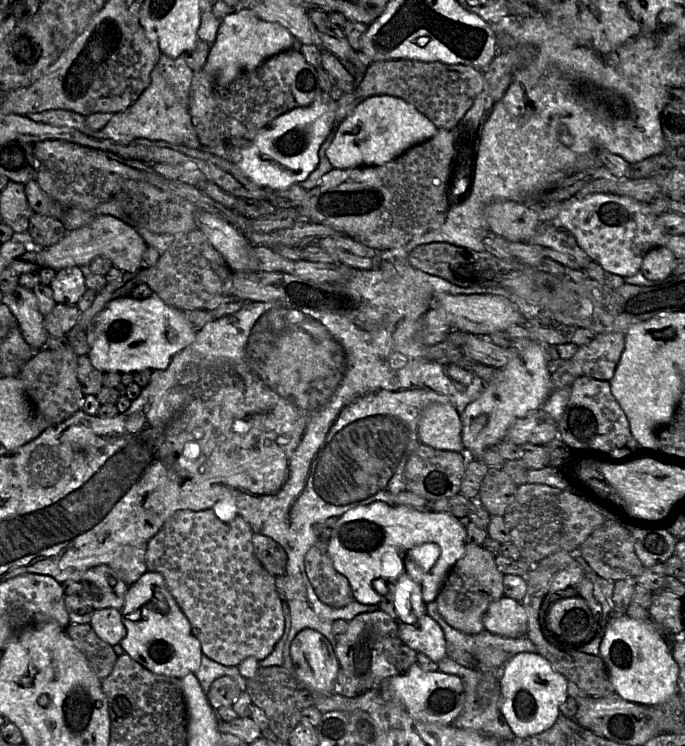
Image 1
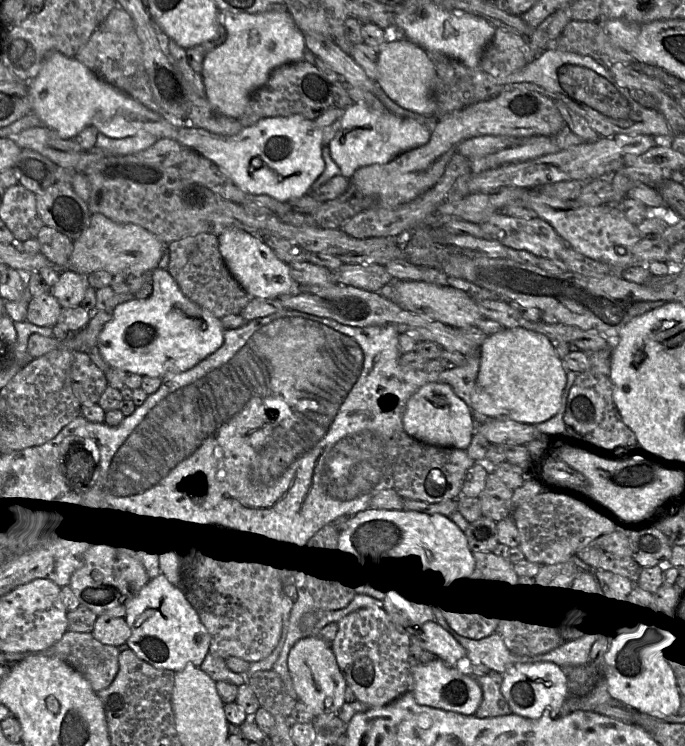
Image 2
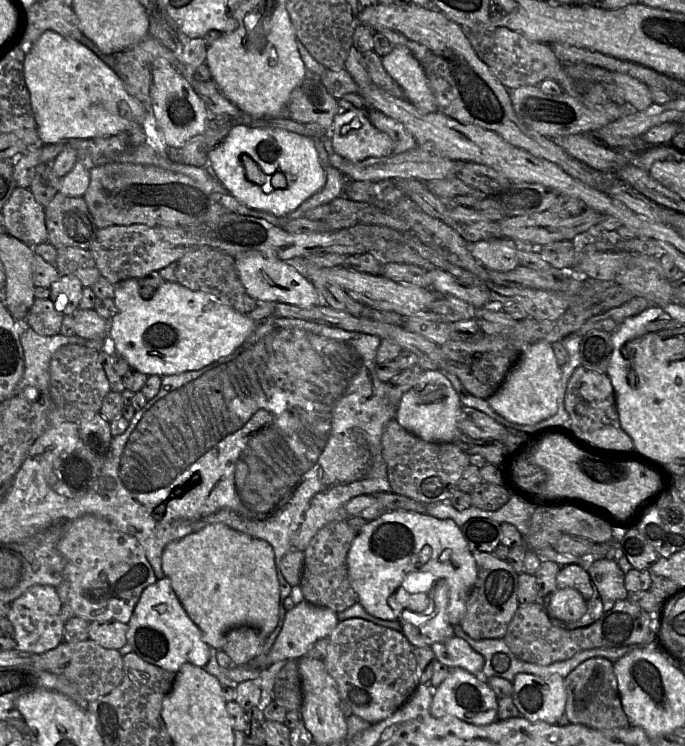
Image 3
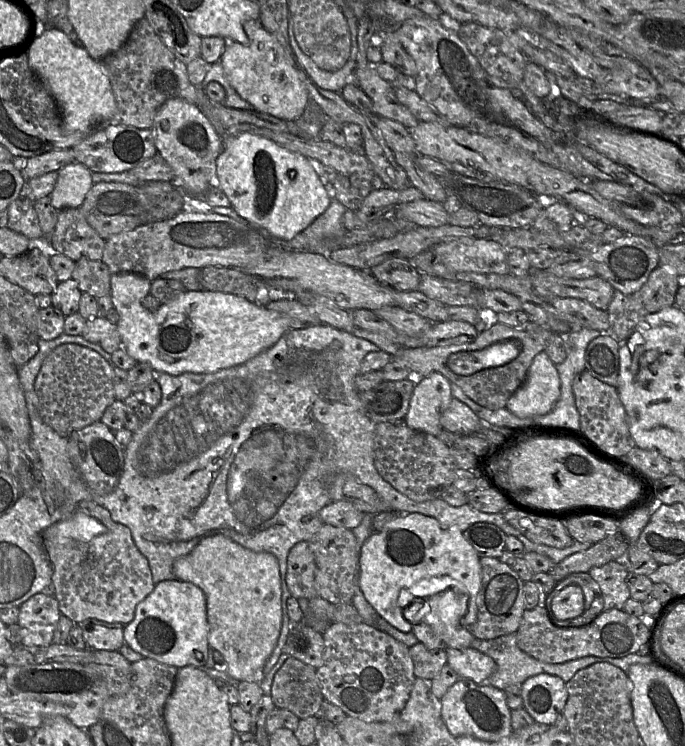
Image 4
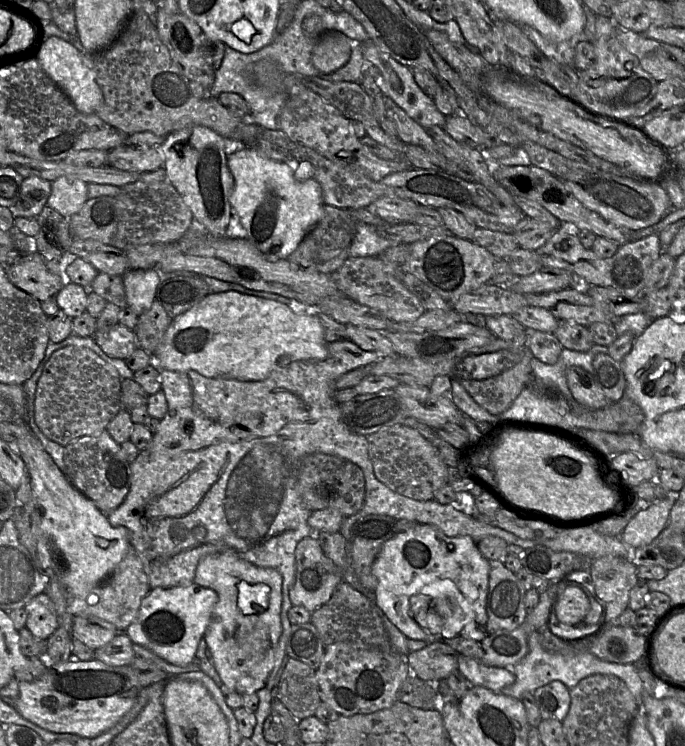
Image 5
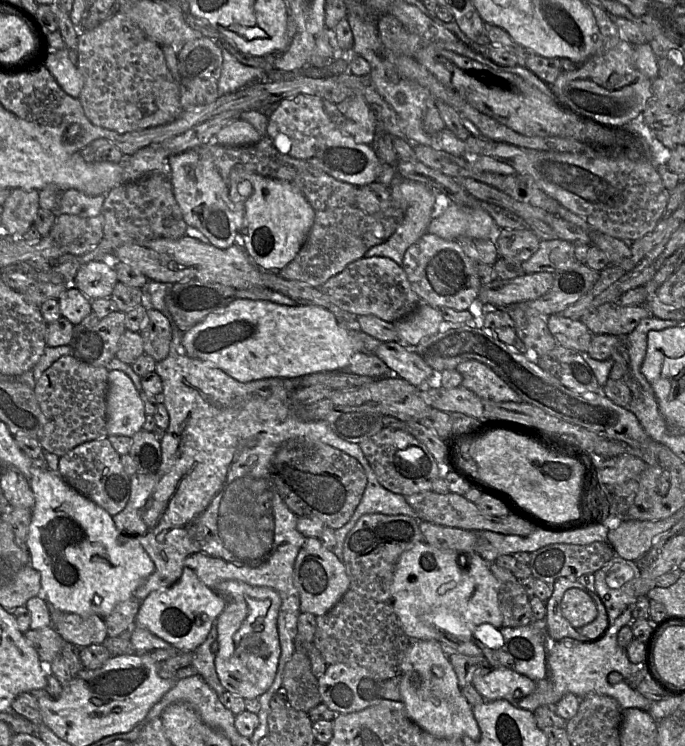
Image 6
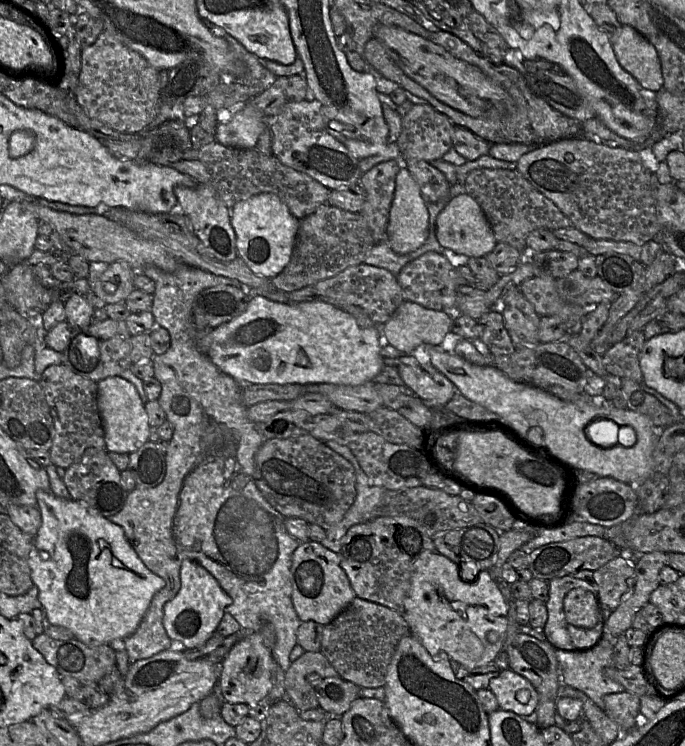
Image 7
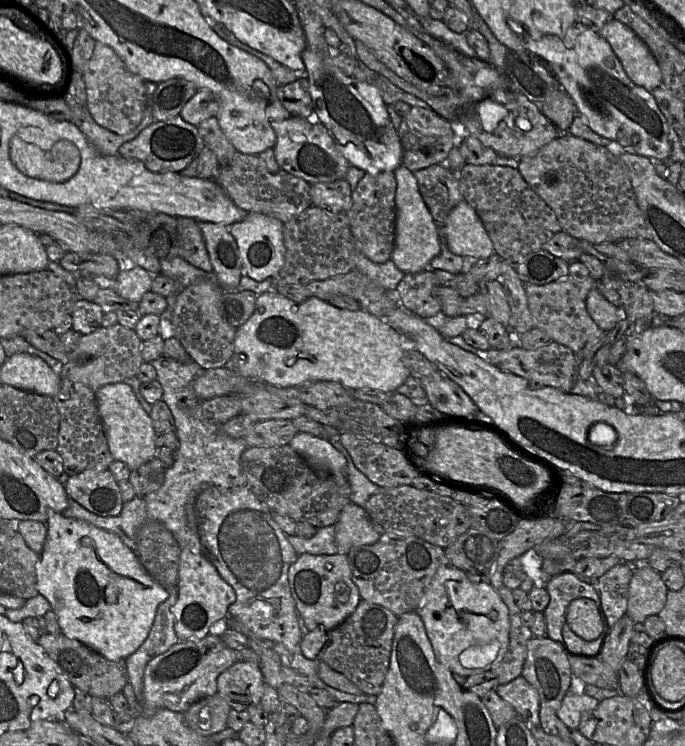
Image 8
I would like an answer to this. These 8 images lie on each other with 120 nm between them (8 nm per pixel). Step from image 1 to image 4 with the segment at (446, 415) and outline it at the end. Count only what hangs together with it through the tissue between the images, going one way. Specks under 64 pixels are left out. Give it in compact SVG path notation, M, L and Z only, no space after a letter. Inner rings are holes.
M441 373L416 377L404 422L413 430L437 436L441 431L440 416L453 399L450 381Z

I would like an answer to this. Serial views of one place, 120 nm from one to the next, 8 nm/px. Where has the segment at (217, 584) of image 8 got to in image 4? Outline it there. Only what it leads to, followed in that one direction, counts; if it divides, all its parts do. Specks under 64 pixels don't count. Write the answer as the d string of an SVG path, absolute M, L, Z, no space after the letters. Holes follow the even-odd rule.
M178 579L164 580L155 584L151 593L137 605L132 621L125 625L124 641L145 658L154 659L176 668L190 665L203 671L207 668L209 647L207 606L204 592L198 586Z

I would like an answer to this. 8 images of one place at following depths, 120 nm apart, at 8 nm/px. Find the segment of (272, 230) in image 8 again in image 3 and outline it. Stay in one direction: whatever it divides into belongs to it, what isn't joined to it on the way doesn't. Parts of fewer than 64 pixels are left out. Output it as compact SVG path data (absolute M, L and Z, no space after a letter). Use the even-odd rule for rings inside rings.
M239 124L223 141L208 152L208 167L223 187L249 207L283 217L296 210L304 201L325 185L325 169L312 138L284 129Z

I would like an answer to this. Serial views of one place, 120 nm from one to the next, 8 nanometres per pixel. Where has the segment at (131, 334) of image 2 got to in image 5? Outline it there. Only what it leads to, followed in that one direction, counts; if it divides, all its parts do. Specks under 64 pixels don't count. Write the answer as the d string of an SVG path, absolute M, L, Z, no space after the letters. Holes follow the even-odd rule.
M157 268L131 269L123 276L127 306L137 315L147 311L153 301L159 283L161 271ZM236 291L210 293L195 306L173 319L152 354L159 369L194 370L206 377L241 381L265 379L271 371L294 361L320 361L328 355L323 327L312 313L298 313L288 305Z

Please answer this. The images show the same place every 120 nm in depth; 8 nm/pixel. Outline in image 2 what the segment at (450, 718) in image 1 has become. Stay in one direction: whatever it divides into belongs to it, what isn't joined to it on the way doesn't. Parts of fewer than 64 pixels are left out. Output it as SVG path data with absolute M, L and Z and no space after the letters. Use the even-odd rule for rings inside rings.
M437 659L437 662L432 664L419 664L412 667L411 692L420 705L466 716L474 715L483 699L481 686L474 677L463 674L441 659Z

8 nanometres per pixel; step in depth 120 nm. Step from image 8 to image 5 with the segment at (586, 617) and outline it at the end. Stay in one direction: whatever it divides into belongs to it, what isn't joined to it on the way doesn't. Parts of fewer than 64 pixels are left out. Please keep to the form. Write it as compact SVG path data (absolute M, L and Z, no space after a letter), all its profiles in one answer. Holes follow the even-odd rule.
M560 585L553 610L558 620L569 626L579 626L590 610L584 591L575 585Z

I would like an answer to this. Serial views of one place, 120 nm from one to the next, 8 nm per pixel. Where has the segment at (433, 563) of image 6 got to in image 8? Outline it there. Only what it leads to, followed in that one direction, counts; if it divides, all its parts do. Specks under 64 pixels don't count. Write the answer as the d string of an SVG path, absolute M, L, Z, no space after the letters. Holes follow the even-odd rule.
M452 565L443 566L438 569L427 587L417 613L425 624L436 658L453 674L468 677L492 670L501 663L507 653L510 635L509 610L486 580L472 581L462 570Z

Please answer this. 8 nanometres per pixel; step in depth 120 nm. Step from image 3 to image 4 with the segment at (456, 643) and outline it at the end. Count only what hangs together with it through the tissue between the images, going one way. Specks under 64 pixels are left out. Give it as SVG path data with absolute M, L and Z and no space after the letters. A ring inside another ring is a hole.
M448 648L447 665L449 665L460 678L467 678L476 684L487 684L487 679L496 671L497 665L488 655L474 649Z

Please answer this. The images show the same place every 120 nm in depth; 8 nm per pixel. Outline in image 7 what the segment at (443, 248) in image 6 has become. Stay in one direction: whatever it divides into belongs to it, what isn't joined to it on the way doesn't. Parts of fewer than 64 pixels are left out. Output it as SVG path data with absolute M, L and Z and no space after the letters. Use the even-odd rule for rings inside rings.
M429 251L407 263L398 275L398 282L406 301L418 303L426 308L460 315L456 304L456 269L443 255Z

